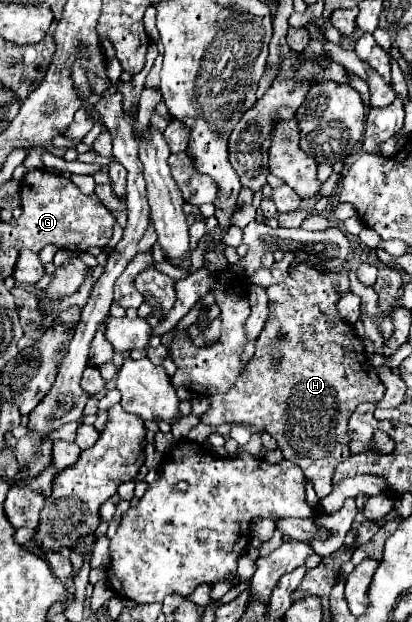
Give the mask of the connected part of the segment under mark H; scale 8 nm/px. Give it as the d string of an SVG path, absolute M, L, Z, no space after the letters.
M291 264L289 278L283 284L273 284L267 288L271 314L257 338L257 350L253 358L229 392L209 396L211 406L201 416L201 422L207 426L231 422L251 426L257 434L267 432L271 438L275 438L283 458L301 466L305 476L313 480L319 498L325 498L331 492L335 466L351 456L347 422L353 410L363 402L379 402L385 394L385 386L377 376L377 368L365 354L363 340L337 312L337 302L343 292L349 292L349 274L345 270L319 272L307 264Z

